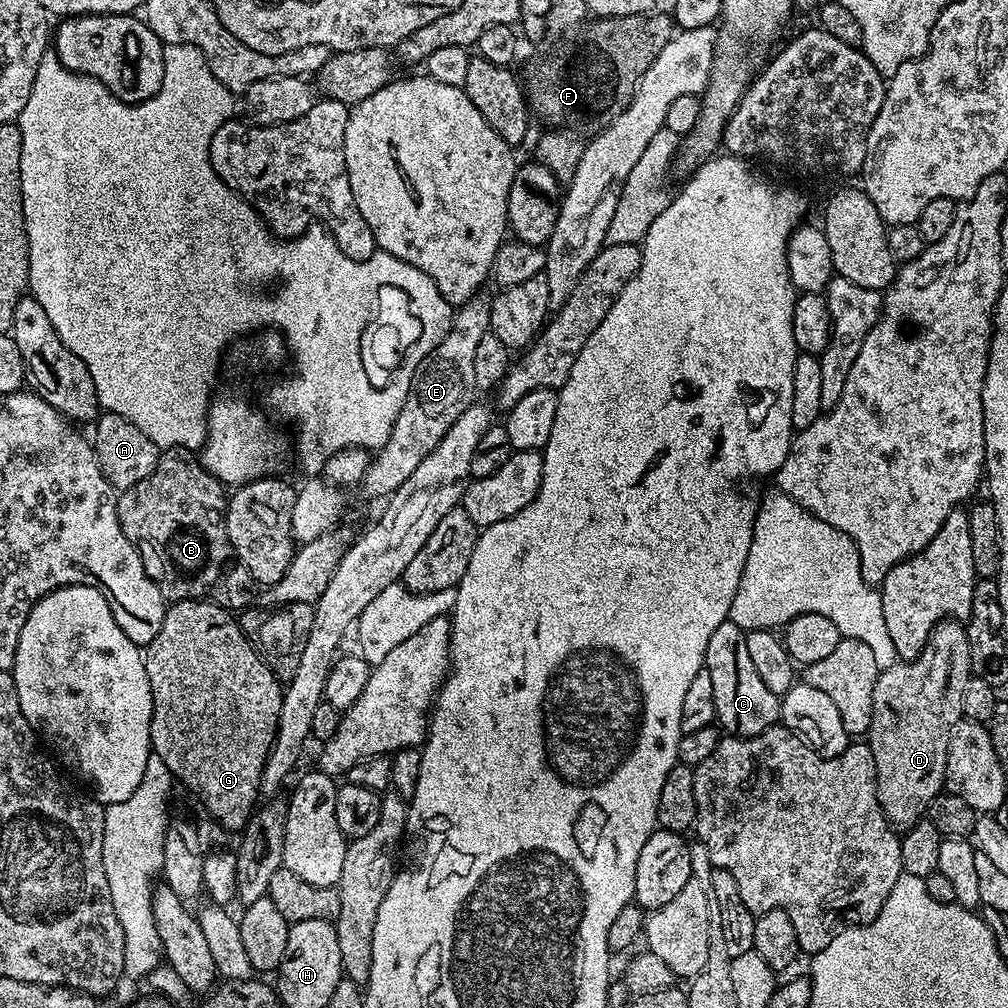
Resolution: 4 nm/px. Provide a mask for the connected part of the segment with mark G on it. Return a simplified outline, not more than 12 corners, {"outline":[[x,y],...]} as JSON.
{"outline":[[177,600],[143,649],[150,738],[243,829],[284,697],[229,609]]}

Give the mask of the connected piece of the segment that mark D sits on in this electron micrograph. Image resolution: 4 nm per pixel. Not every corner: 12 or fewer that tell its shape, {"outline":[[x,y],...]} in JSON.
{"outline":[[943,620],[874,682],[876,797],[907,830],[945,791],[973,676]]}

